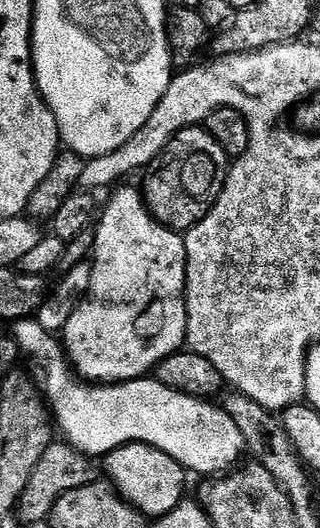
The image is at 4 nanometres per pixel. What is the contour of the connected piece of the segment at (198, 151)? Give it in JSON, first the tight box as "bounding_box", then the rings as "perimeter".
{"bounding_box":[139,127,231,234],"perimeter":[[[190,127],[179,131],[167,143],[167,147],[144,170],[145,182],[139,188],[145,198],[145,207],[156,221],[163,223],[176,233],[184,234],[191,227],[195,227],[209,214],[211,207],[219,199],[225,186],[225,178],[229,176],[231,158],[226,155],[225,148],[203,127]]]}

